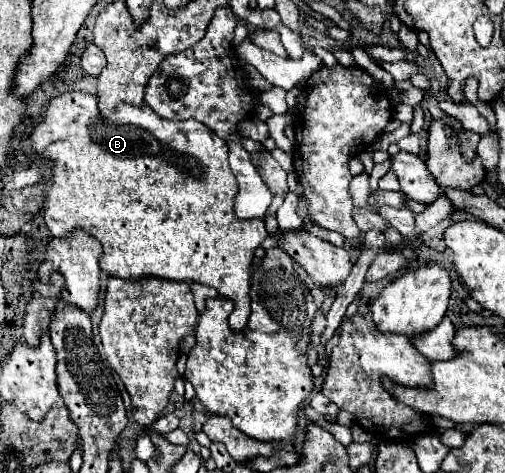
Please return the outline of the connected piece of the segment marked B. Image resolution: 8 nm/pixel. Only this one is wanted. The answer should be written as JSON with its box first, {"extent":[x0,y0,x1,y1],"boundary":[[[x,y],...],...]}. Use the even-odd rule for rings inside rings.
{"extent":[31,91,267,333],"boundary":[[[73,91],[73,93],[63,93],[57,99],[53,99],[47,107],[47,113],[43,115],[41,123],[33,129],[31,133],[31,141],[33,141],[33,149],[37,153],[41,153],[43,157],[55,161],[53,167],[53,185],[51,191],[47,193],[45,199],[45,223],[49,227],[49,231],[53,233],[53,237],[69,237],[75,229],[81,229],[89,235],[93,235],[95,239],[99,239],[99,243],[103,245],[103,263],[101,263],[101,271],[109,277],[119,277],[123,281],[141,281],[143,277],[157,277],[157,279],[167,279],[167,281],[189,281],[189,283],[201,283],[207,287],[213,287],[219,291],[221,297],[227,297],[233,301],[235,309],[229,315],[229,327],[233,329],[233,333],[239,333],[247,321],[249,321],[249,313],[251,313],[251,299],[249,299],[249,289],[251,289],[251,265],[253,265],[253,257],[255,257],[255,249],[267,239],[267,231],[265,231],[265,219],[237,219],[235,217],[235,197],[239,193],[235,175],[229,169],[227,163],[227,143],[223,139],[219,139],[211,129],[207,129],[203,123],[191,119],[191,121],[165,121],[159,119],[147,105],[143,109],[137,109],[137,123],[135,121],[125,121],[127,117],[123,117],[121,113],[115,117],[103,117],[99,115],[97,109],[97,99],[93,95],[81,93],[81,91]]]}

